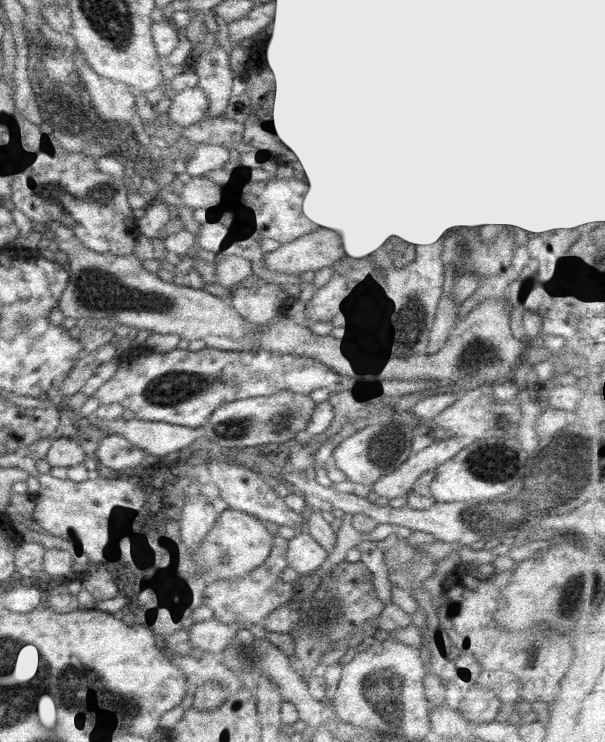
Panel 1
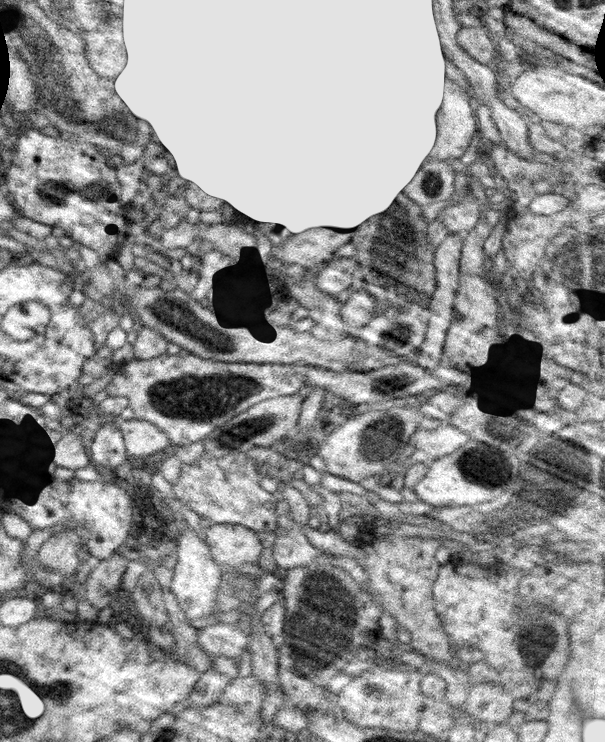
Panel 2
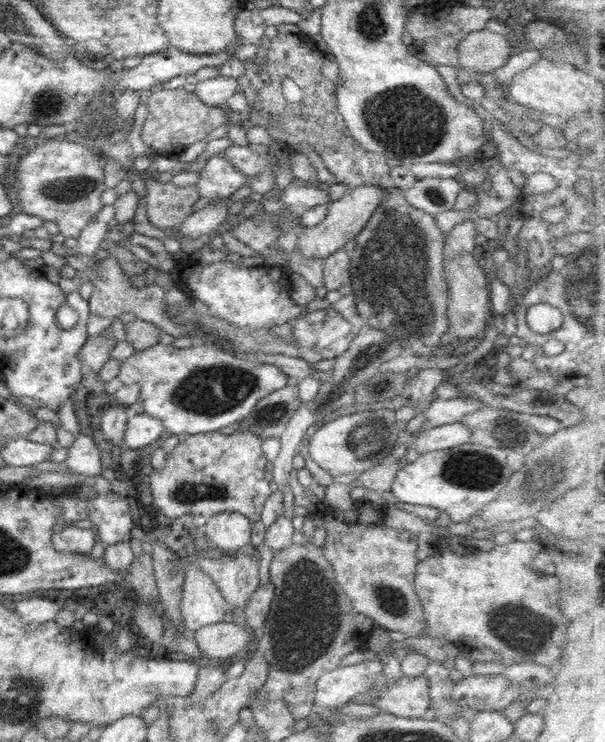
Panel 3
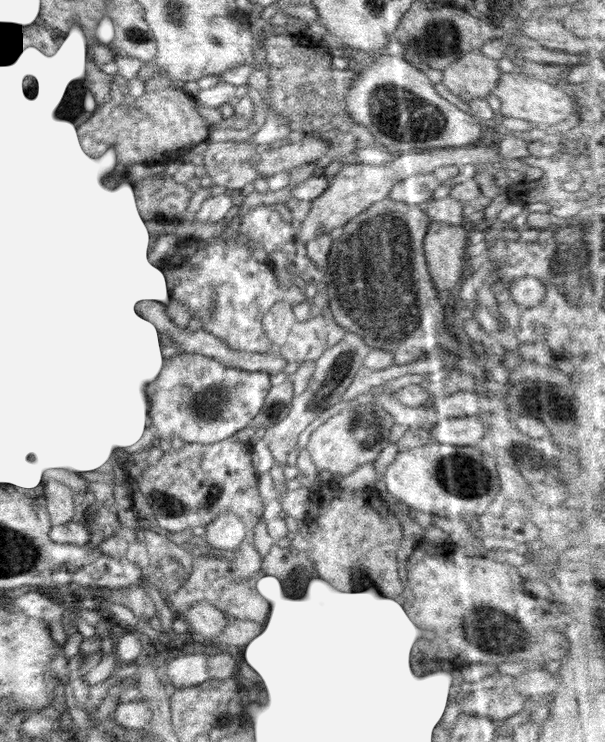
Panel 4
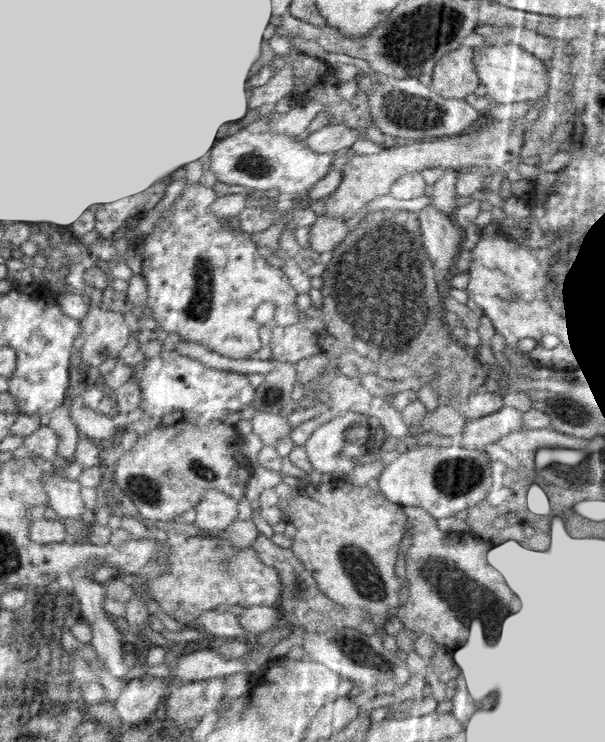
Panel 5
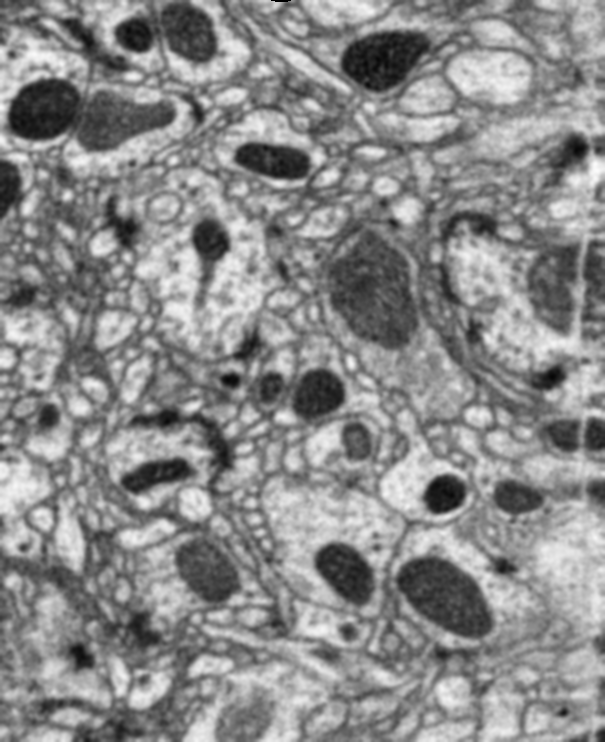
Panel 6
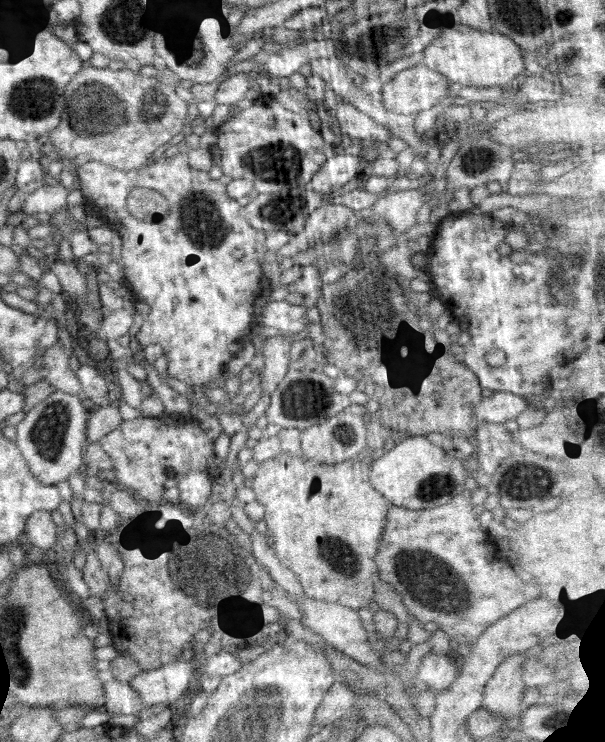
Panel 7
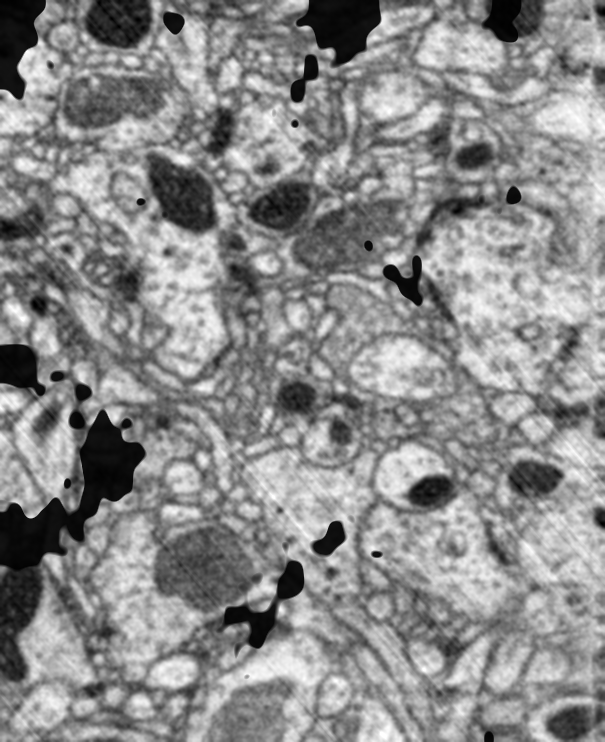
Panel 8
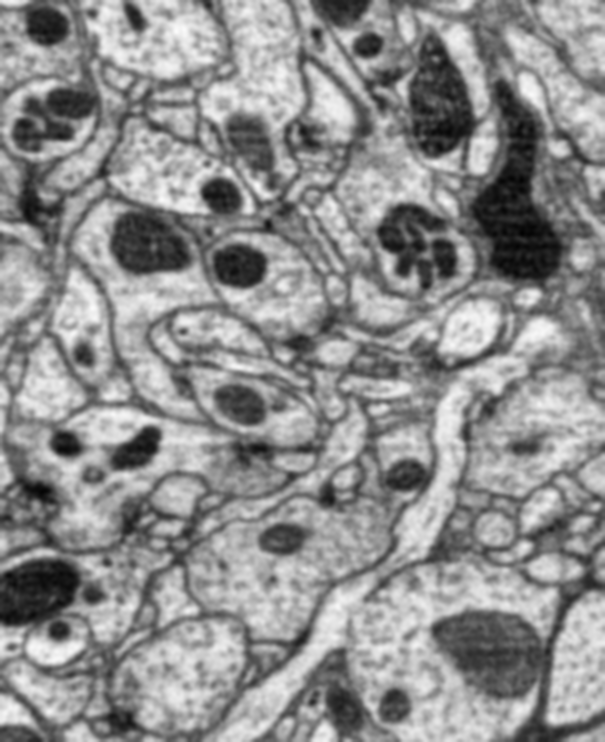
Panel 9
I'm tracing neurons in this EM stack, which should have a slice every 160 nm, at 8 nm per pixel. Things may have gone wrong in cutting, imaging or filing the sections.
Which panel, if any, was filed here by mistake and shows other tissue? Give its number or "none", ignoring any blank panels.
9

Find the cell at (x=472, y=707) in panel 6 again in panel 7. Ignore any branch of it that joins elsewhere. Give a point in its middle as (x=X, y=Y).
(x=438, y=672)

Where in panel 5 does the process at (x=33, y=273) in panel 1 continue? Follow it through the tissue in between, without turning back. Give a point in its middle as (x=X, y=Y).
(x=40, y=334)

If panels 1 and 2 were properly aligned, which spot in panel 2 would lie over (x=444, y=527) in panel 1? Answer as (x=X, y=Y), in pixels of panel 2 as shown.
(x=446, y=528)

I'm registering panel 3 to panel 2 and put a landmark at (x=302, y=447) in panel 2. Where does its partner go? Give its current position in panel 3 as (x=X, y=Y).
(x=303, y=441)

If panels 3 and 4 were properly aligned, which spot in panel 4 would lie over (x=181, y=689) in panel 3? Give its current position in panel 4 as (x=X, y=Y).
(x=188, y=682)

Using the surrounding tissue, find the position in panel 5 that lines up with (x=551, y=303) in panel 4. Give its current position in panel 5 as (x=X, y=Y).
(x=552, y=321)

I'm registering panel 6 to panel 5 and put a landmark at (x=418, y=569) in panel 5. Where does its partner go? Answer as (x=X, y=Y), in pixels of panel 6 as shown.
(x=417, y=580)

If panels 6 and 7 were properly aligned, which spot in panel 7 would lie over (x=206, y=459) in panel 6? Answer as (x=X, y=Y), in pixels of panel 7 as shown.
(x=216, y=456)

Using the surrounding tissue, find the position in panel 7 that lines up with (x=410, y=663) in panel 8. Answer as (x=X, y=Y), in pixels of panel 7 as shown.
(x=410, y=663)

